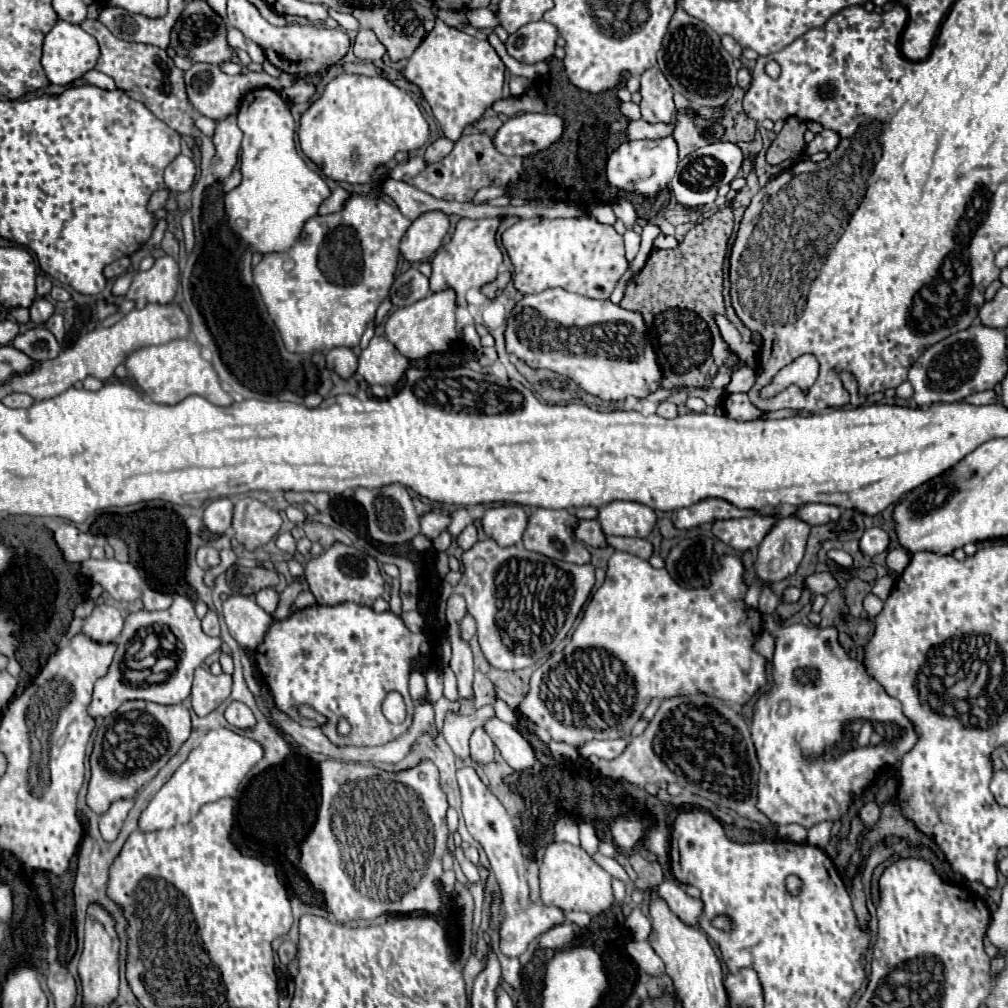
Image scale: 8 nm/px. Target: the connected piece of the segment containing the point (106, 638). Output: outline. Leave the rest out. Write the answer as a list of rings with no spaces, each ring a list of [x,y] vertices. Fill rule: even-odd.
[[[110,604],[94,606],[92,614],[84,620],[82,632],[96,642],[116,642],[124,626],[124,618],[118,608]]]

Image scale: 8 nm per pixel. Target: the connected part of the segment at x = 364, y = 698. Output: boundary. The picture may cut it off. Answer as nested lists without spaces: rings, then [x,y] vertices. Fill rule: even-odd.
[[[344,602],[336,606],[308,606],[296,610],[284,620],[274,620],[268,628],[264,642],[256,648],[256,668],[268,684],[276,706],[286,712],[290,718],[302,726],[318,726],[314,720],[302,718],[298,708],[302,704],[314,708],[316,712],[328,716],[328,724],[322,726],[322,732],[332,744],[346,746],[380,746],[406,732],[412,724],[412,698],[408,696],[408,676],[412,672],[412,662],[420,654],[420,644],[426,640],[422,632],[410,632],[402,618],[388,612],[374,612],[370,606],[360,606],[354,602]],[[390,690],[398,690],[404,696],[408,716],[402,724],[390,724],[382,714],[382,700]],[[346,718],[350,722],[350,734],[338,734],[338,722]]]

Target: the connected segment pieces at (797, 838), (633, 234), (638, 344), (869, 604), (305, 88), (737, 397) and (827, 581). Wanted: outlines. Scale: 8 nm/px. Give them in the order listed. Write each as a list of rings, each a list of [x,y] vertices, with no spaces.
[[[786,824],[786,826],[778,826],[776,828],[778,836],[784,836],[792,842],[804,842],[806,840],[806,828],[800,824]]]
[[[632,228],[626,230],[624,244],[626,244],[626,256],[628,256],[628,260],[632,260],[636,256],[638,248],[640,248],[640,234],[636,230],[632,230]]]
[[[548,288],[540,294],[524,296],[520,302],[516,302],[508,318],[504,338],[506,350],[524,360],[530,368],[548,368],[568,376],[588,394],[594,394],[602,400],[624,400],[626,396],[644,398],[660,386],[660,366],[656,364],[656,354],[648,344],[642,316],[624,310],[610,300],[592,300],[562,288]]]
[[[870,592],[870,594],[866,596],[866,612],[868,612],[868,616],[874,618],[874,616],[882,610],[882,604],[884,604],[884,602],[882,602],[878,596],[874,596],[874,594]]]
[[[300,80],[292,88],[286,90],[286,100],[288,102],[306,102],[312,94],[314,94],[314,84],[306,84]]]
[[[728,394],[728,398],[724,400],[724,408],[726,416],[734,420],[756,420],[756,416],[760,414],[760,410],[748,400],[746,394]]]
[[[818,572],[818,574],[812,574],[808,580],[806,580],[806,586],[814,592],[814,594],[828,594],[832,590],[838,588],[838,580],[834,578],[832,572]]]

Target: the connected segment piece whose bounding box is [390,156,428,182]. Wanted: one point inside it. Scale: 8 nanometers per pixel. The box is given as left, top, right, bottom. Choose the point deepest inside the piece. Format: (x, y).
(405, 171)

